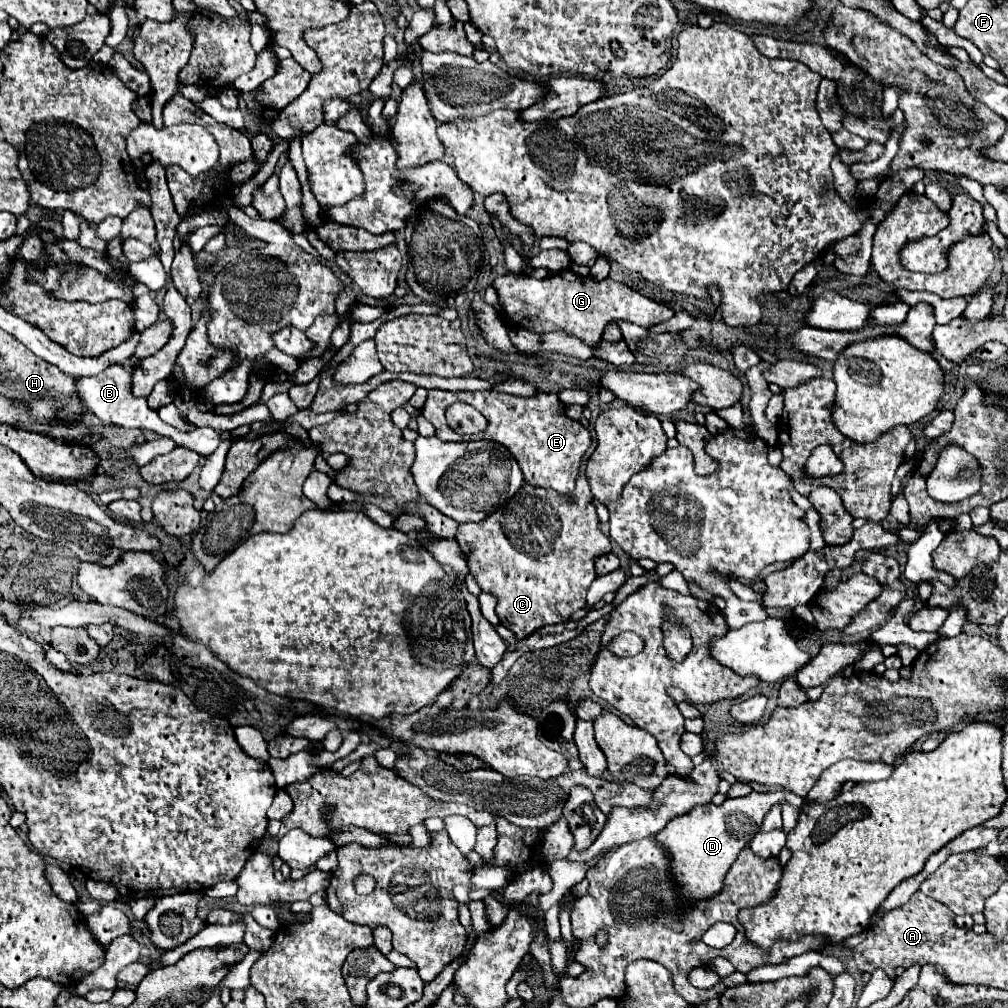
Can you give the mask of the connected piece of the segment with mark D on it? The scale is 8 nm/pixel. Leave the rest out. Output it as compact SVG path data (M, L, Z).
M789 790L751 792L749 796L743 798L727 798L719 806L715 804L695 806L691 812L677 816L677 820L667 824L655 838L671 854L673 860L671 868L677 884L681 886L681 894L695 900L717 894L723 888L723 880L731 864L737 860L741 848L745 848L753 840L753 836L761 830L765 814L777 802L789 802L799 808L803 806L805 798Z

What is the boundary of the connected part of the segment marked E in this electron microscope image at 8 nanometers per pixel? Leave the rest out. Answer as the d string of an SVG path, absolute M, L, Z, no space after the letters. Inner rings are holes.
M429 390L427 402L423 406L423 416L435 426L435 436L441 440L461 442L463 436L451 430L445 422L445 410L455 400L475 406L485 414L489 426L481 434L469 436L469 440L493 440L503 444L519 462L525 482L539 488L551 488L565 498L571 498L575 492L575 476L579 474L579 462L591 444L589 430L571 420L565 414L565 404L557 394L535 394L531 398L499 394L499 392L447 392L447 390Z

